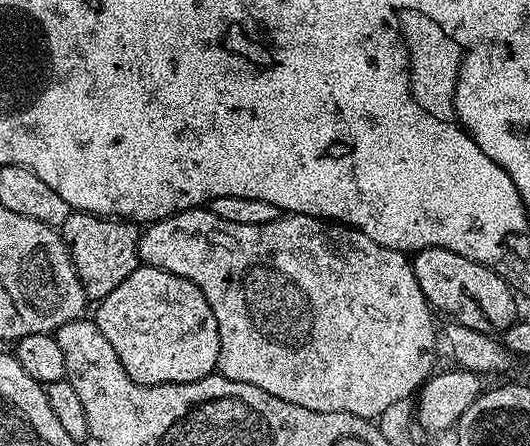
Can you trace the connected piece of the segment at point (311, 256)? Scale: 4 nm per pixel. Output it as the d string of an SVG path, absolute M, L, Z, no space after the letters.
M196 208L182 210L179 214L150 223L139 235L139 260L144 266L173 272L173 276L181 276L197 284L197 288L201 288L217 320L218 373L241 384L253 384L253 388L261 388L269 392L269 396L277 396L277 400L285 400L289 404L301 404L301 408L309 408L313 412L345 412L375 420L385 412L385 408L389 408L389 404L408 401L436 369L436 315L433 313L431 303L421 292L421 284L417 284L412 259L402 250L385 248L369 240L369 236L365 236L360 230L352 230L349 226L314 218L308 214L289 213L284 213L269 224L233 224L233 220L221 220L221 216L213 216L209 208Z

